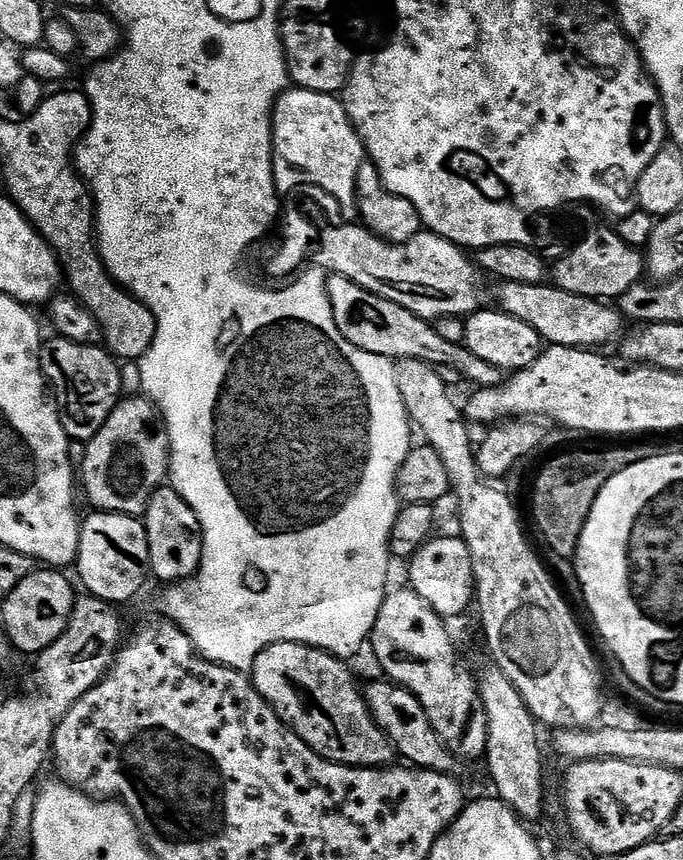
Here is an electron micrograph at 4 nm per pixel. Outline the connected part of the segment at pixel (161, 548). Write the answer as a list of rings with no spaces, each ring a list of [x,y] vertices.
[[[161,486],[153,492],[142,519],[148,535],[151,575],[168,580],[164,582],[179,582],[195,576],[202,558],[202,530],[187,502],[170,486]]]

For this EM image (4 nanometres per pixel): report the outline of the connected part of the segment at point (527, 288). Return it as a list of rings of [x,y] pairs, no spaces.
[[[503,282],[499,287],[496,292],[499,311],[509,312],[514,318],[526,322],[526,326],[535,330],[541,341],[549,345],[596,350],[601,347],[599,344],[608,344],[621,335],[622,317],[615,307],[605,301],[563,292],[561,288],[547,283]]]

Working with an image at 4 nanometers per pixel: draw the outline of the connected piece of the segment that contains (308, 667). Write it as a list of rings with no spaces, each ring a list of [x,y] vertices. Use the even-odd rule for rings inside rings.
[[[275,644],[266,646],[266,650],[254,658],[250,679],[260,697],[276,711],[280,721],[324,760],[332,760],[335,764],[345,764],[351,768],[383,768],[391,765],[394,760],[392,743],[376,725],[361,685],[356,685],[351,670],[344,664],[347,663],[341,657],[320,648],[309,648],[306,644]]]

